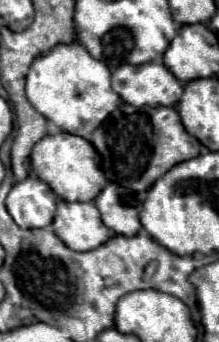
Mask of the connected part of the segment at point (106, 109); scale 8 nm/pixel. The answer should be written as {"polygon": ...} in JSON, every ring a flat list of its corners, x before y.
{"polygon":[[74,41,68,45,56,45,52,47,48,53,38,55,30,67,30,73,26,77,26,97,28,101,34,105,34,109,38,113,42,113,48,121,56,123,62,131,72,133,72,135,80,135,80,137,88,137,96,127,100,127,100,123,118,107,120,97,118,93,112,89,110,85,110,69,94,59,86,47,82,47,82,43]]}

